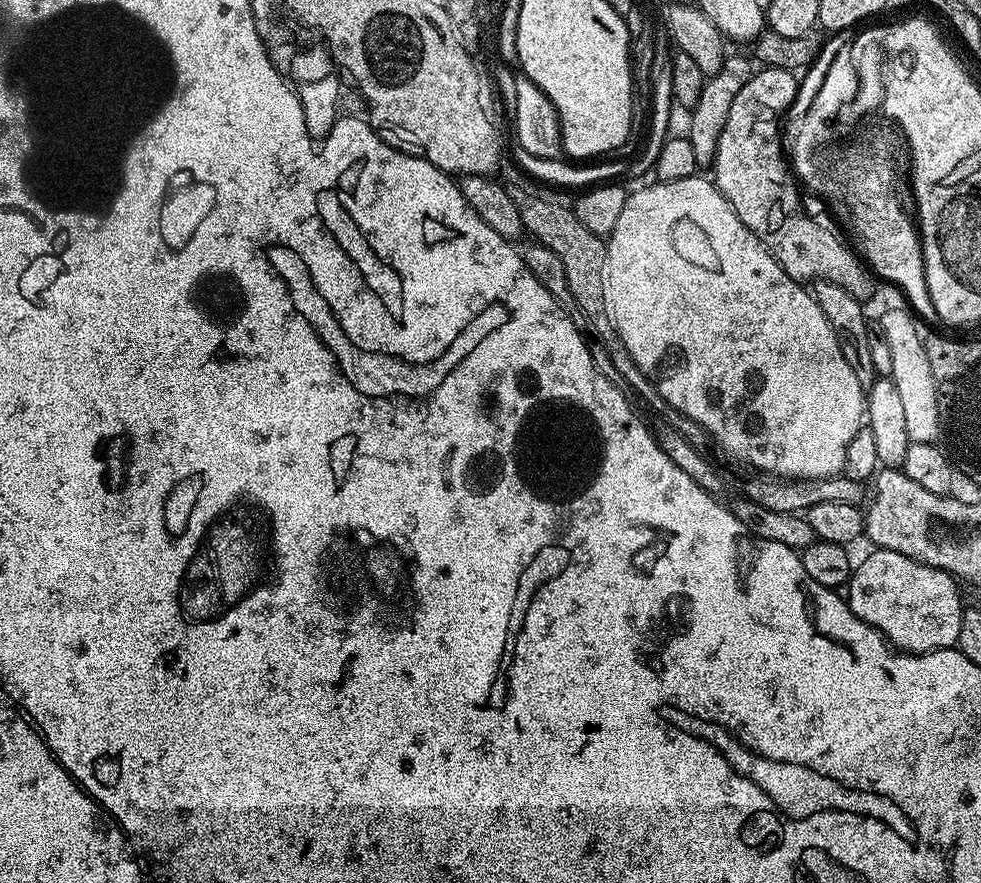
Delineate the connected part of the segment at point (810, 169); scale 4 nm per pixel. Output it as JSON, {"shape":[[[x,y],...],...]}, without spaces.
{"shape":[[[844,46],[833,58],[824,76],[824,85],[813,98],[796,132],[792,152],[790,148],[790,160],[799,183],[805,189],[808,187],[810,191],[817,192],[832,207],[834,215],[845,216],[844,224],[852,235],[851,243],[870,265],[871,271],[879,279],[881,276],[897,284],[909,300],[907,303],[911,311],[921,321],[935,321],[934,302],[928,296],[924,277],[918,224],[913,213],[908,212],[908,188],[904,188],[904,147],[899,132],[866,130],[860,132],[852,144],[828,144],[828,136],[832,136],[832,131],[838,126],[831,116],[847,99],[849,90],[855,88],[854,68],[852,49]]]}

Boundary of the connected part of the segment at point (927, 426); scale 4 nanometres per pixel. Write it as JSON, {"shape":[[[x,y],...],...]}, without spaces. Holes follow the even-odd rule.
{"shape":[[[907,307],[888,308],[881,314],[878,327],[890,346],[890,359],[894,362],[891,379],[898,386],[898,399],[902,401],[906,417],[906,434],[913,444],[935,444],[936,441],[936,396],[932,396],[932,375],[928,373],[928,360],[924,360],[925,337],[920,337],[921,325]],[[905,308],[905,309],[904,309]],[[917,324],[917,325],[916,325]]]}

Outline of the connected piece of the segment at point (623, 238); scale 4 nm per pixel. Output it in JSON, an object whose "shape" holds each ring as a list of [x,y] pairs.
{"shape":[[[697,174],[685,180],[652,182],[649,188],[640,188],[633,196],[631,193],[625,199],[622,214],[618,214],[618,222],[614,222],[614,230],[606,238],[608,253],[606,254],[606,262],[604,263],[604,301],[606,302],[604,314],[607,323],[618,334],[621,348],[625,348],[628,351],[630,358],[634,358],[638,370],[656,387],[658,394],[662,396],[665,402],[674,410],[682,413],[686,418],[690,418],[696,422],[698,426],[705,428],[707,435],[711,439],[713,436],[725,448],[729,457],[743,457],[744,459],[753,460],[753,463],[764,464],[765,468],[779,469],[779,472],[785,472],[788,475],[805,476],[807,480],[827,480],[839,477],[843,473],[844,463],[846,462],[846,446],[850,446],[850,438],[854,438],[854,434],[858,434],[858,430],[866,420],[866,389],[858,386],[858,378],[854,378],[854,370],[850,370],[846,358],[842,358],[842,350],[838,350],[838,338],[834,334],[830,322],[826,322],[826,314],[822,314],[822,310],[818,310],[818,302],[815,295],[809,289],[807,292],[804,289],[807,287],[801,281],[790,278],[790,274],[786,274],[786,270],[782,270],[782,266],[765,250],[760,239],[744,225],[738,218],[738,214],[734,214],[730,202],[720,193],[715,183],[711,179],[703,180],[702,176]]]}

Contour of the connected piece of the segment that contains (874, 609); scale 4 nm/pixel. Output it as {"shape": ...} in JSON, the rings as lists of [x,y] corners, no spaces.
{"shape":[[[872,550],[864,561],[855,565],[852,579],[846,585],[848,609],[858,619],[876,629],[893,649],[904,654],[934,652],[938,648],[951,648],[956,644],[964,608],[960,604],[960,592],[952,573],[943,572],[929,564],[906,558],[894,550]]]}

